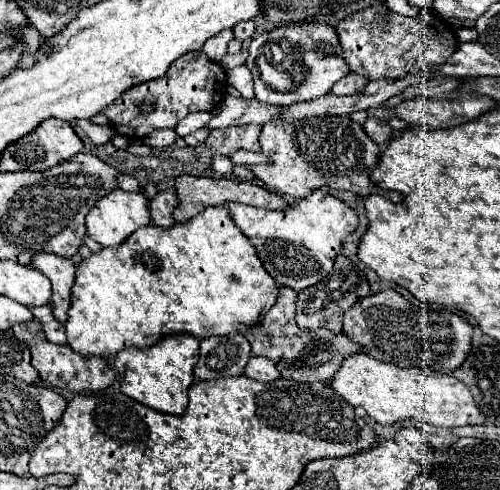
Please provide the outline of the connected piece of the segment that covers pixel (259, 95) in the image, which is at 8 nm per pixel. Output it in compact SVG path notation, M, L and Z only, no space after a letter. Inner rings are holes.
M324 22L302 24L302 26L296 26L296 24L280 26L280 28L274 28L270 32L264 32L260 36L252 38L252 42L248 46L246 66L248 66L248 70L252 72L252 78L254 78L254 98L258 102L266 102L266 104L274 104L274 106L288 106L288 104L296 104L296 102L314 100L318 96L324 96L324 94L330 92L332 84L336 84L340 78L350 74L348 66L344 64L338 34L334 32L332 26L328 26ZM258 58L266 60L276 70L288 72L292 76L290 92L278 92L262 80L262 72L258 68ZM298 62L306 68L306 76L302 76L302 78L296 78L296 70L298 70L296 64Z

